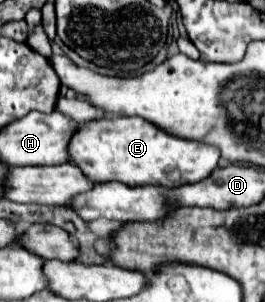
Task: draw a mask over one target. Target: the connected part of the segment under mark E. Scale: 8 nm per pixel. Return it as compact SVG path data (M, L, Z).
M102 117L78 125L78 133L70 139L70 163L78 165L94 183L120 181L130 187L158 185L180 187L208 177L220 161L220 151L212 145L178 139L168 135L142 117Z

